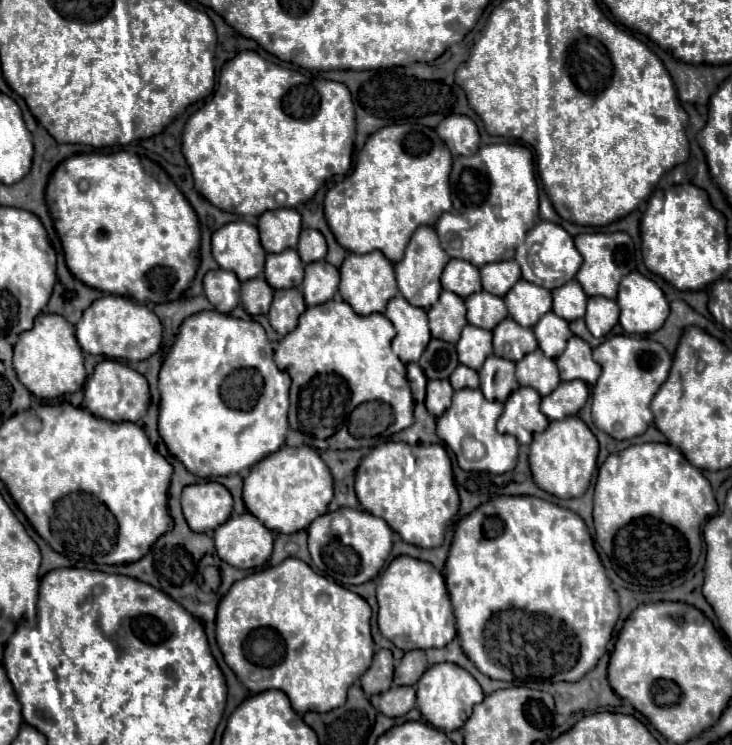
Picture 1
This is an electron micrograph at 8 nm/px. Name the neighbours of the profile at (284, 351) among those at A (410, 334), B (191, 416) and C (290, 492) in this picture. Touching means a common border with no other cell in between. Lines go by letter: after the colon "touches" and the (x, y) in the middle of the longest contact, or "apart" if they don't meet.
A: touches (393, 338)
B: touches (290, 383)
C: touches (311, 446)

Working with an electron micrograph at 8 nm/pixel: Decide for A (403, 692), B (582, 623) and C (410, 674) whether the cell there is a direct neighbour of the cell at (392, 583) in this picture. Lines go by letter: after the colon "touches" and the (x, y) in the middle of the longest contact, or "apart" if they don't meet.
A: apart
B: touches (451, 604)
C: touches (415, 649)

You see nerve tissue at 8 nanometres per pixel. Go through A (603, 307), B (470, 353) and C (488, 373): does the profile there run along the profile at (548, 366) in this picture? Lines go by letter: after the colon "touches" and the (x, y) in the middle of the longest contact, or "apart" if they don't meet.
A: apart
B: apart
C: touches (515, 375)

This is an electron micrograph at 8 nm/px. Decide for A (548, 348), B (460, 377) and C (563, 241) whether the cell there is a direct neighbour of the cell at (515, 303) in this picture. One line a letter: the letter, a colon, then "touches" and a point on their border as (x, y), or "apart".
A: touches (540, 317)
B: apart
C: touches (536, 284)

